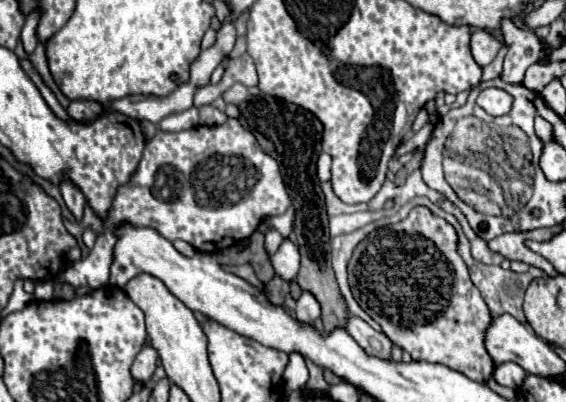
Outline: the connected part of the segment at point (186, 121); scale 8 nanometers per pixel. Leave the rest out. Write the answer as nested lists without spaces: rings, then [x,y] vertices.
[[[196,108],[178,112],[178,114],[170,114],[158,122],[158,128],[164,132],[180,132],[180,130],[190,130],[194,126],[198,126],[198,110]]]

